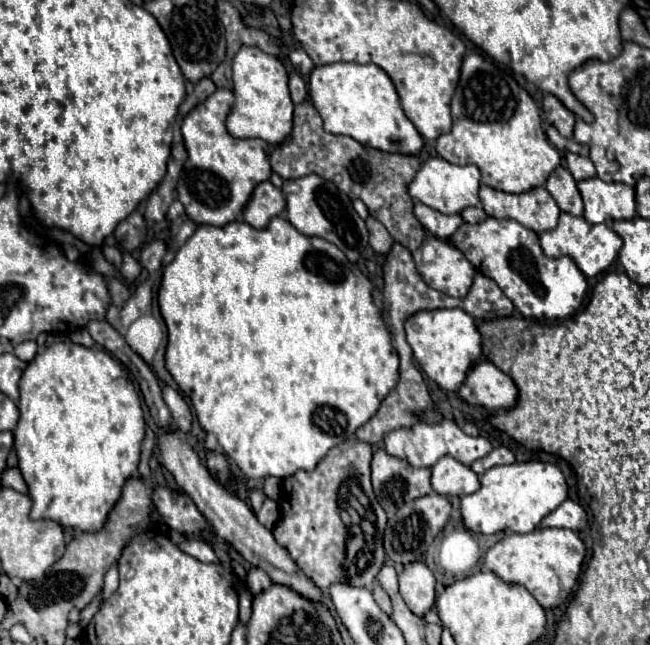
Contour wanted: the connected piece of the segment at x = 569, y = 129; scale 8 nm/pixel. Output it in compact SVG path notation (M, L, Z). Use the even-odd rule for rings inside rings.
M553 95L545 97L543 101L543 111L547 123L551 123L563 137L571 139L573 137L573 125L575 125L575 115Z

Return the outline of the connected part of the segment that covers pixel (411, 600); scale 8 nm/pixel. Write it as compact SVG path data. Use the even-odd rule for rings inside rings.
M411 563L399 575L399 593L407 607L423 617L435 605L435 577L425 563Z

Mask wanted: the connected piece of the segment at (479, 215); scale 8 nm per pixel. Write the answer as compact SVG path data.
M468 207L461 211L461 217L466 223L481 223L487 219L487 215L481 207Z

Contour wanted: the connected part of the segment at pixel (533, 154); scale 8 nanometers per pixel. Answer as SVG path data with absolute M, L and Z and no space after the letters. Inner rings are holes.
M471 53L463 59L461 65L461 79L453 97L451 105L453 115L453 129L447 135L441 135L437 139L437 153L455 165L477 165L483 175L483 183L505 191L505 193L525 193L535 187L545 185L549 173L559 167L561 155L559 151L547 141L545 131L541 129L541 117L535 101L529 97L529 93L517 85L517 81L511 77L509 71L501 69L493 61L485 59L483 55Z

